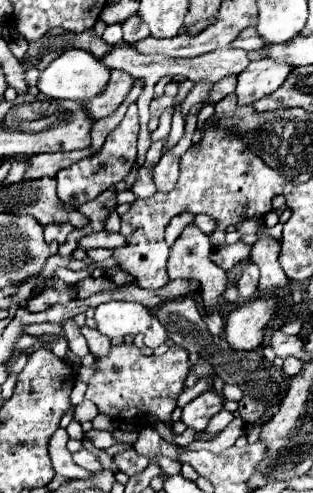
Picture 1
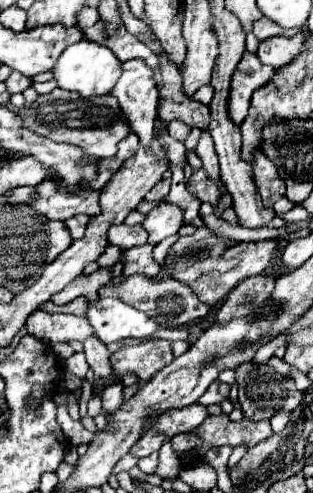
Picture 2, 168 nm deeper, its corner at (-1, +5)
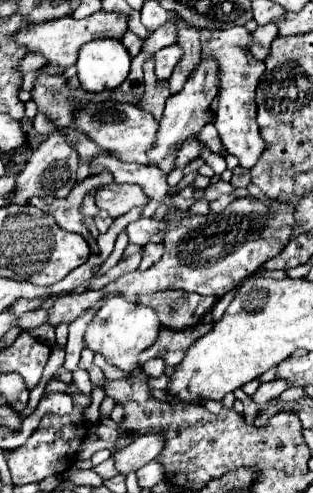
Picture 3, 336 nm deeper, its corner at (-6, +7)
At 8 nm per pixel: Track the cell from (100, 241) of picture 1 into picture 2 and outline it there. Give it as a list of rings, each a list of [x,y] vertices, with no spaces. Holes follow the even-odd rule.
[[[122,223],[122,225],[110,227],[110,231],[108,231],[108,243],[116,245],[120,249],[130,249],[130,247],[136,247],[136,245],[144,245],[146,237],[148,237],[148,233],[142,229],[142,225],[128,227],[128,225]]]

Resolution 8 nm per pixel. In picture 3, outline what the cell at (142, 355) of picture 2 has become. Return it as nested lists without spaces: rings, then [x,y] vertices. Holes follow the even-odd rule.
[[[157,357],[157,359],[149,359],[149,361],[145,363],[145,373],[147,373],[149,377],[161,377],[163,371],[165,371],[165,363],[163,363],[159,357]]]

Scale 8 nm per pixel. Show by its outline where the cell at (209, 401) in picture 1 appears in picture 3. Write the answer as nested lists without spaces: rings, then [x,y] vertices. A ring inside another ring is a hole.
[[[143,435],[137,437],[131,445],[127,445],[127,449],[119,449],[113,453],[113,461],[115,461],[115,469],[121,475],[129,475],[135,473],[137,469],[141,469],[143,465],[147,465],[149,461],[153,461],[163,449],[163,437],[161,435]]]

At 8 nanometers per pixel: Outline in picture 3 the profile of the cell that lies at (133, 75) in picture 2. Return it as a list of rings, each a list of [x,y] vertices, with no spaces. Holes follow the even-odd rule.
[[[175,43],[157,51],[155,53],[157,79],[169,79],[173,73],[173,67],[179,63],[179,57],[183,57],[183,49],[179,49],[179,45],[175,45]]]

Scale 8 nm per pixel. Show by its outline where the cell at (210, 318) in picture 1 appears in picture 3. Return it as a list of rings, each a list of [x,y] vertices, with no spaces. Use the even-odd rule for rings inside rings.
[[[163,291],[151,295],[151,301],[141,299],[141,303],[147,303],[155,309],[155,313],[161,315],[161,321],[169,329],[189,329],[195,327],[213,307],[217,299],[215,297],[203,297],[197,293],[187,291]]]

